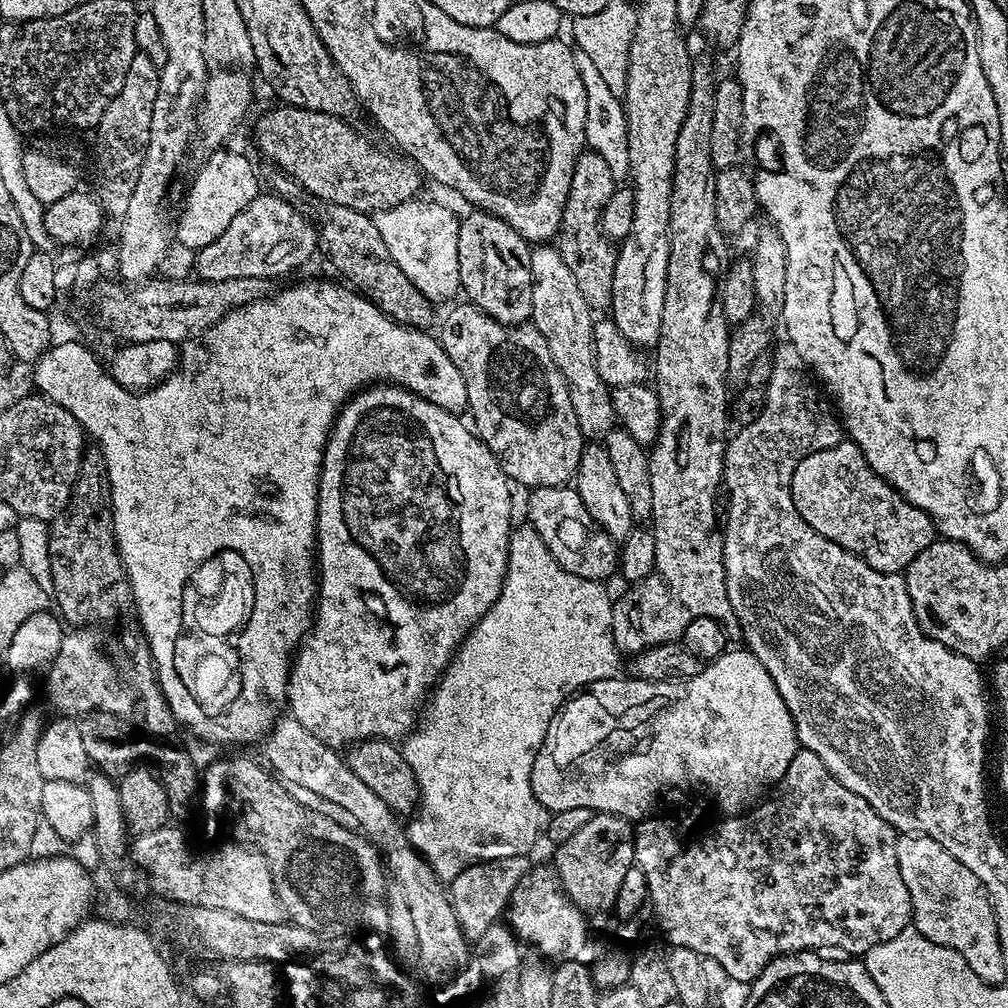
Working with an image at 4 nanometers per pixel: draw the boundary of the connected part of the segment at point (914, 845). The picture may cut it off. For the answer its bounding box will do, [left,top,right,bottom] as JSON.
[896,832,1006,982]

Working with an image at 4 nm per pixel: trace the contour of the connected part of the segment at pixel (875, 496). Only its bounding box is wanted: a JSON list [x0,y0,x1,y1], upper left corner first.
[792,438,938,573]

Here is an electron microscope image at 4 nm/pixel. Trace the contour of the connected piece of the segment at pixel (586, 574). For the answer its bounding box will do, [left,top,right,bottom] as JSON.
[527,487,617,582]

